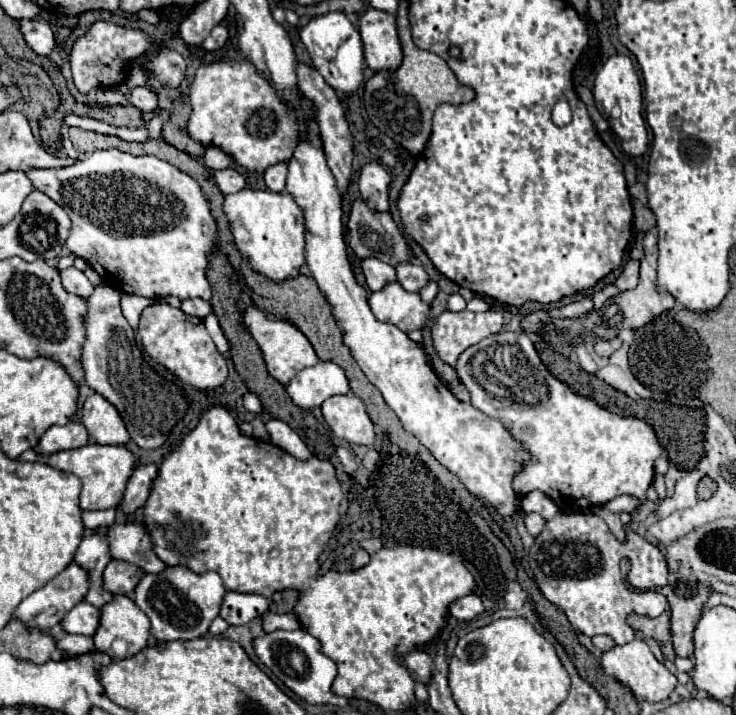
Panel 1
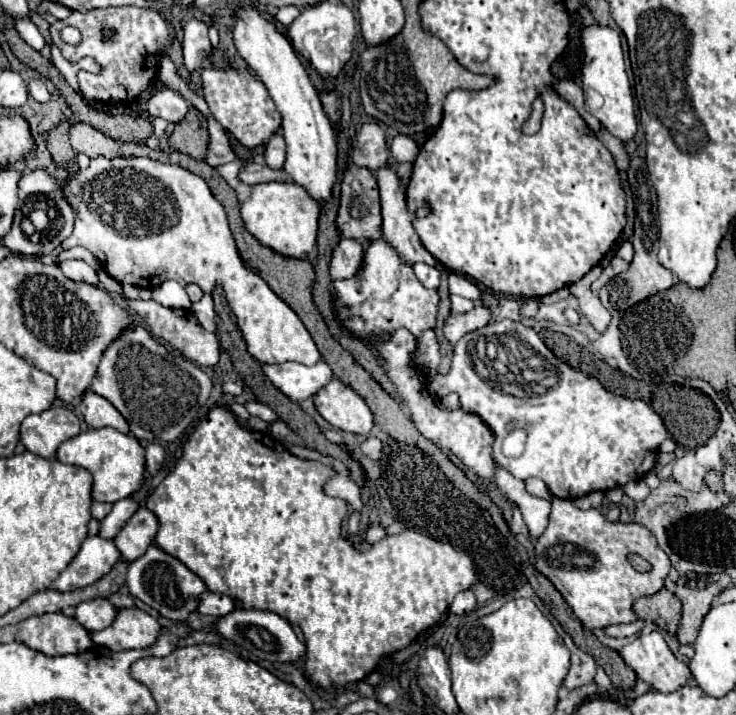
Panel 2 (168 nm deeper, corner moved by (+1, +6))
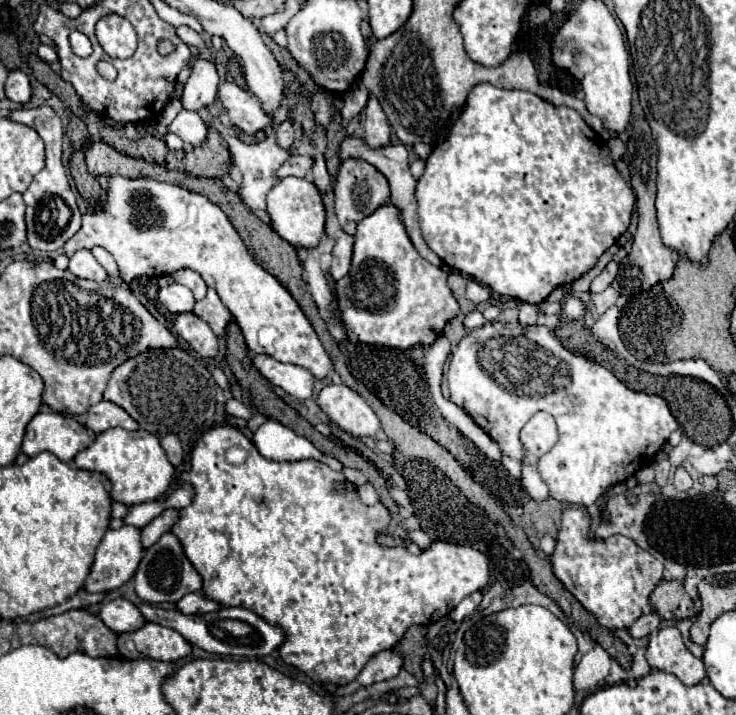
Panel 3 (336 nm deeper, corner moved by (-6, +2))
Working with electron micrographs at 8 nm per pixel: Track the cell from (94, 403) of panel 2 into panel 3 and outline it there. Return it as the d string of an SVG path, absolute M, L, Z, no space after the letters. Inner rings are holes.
M101 400L99 404L91 406L89 412L87 412L87 422L85 426L89 430L93 430L95 434L99 432L105 432L109 428L125 428L125 430L137 430L137 422L117 404L113 402L107 402L107 400Z

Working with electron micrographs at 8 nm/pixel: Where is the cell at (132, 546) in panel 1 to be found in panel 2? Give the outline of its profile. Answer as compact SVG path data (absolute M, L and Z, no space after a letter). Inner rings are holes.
M140 508L116 536L116 546L122 558L128 562L140 558L152 544L156 532L158 518L148 508Z

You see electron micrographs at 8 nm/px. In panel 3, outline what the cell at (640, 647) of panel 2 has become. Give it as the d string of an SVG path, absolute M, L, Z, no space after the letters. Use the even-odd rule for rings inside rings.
M667 626L651 636L645 658L653 670L669 672L677 676L685 686L699 684L705 678L703 662L685 648L681 634L675 626Z

